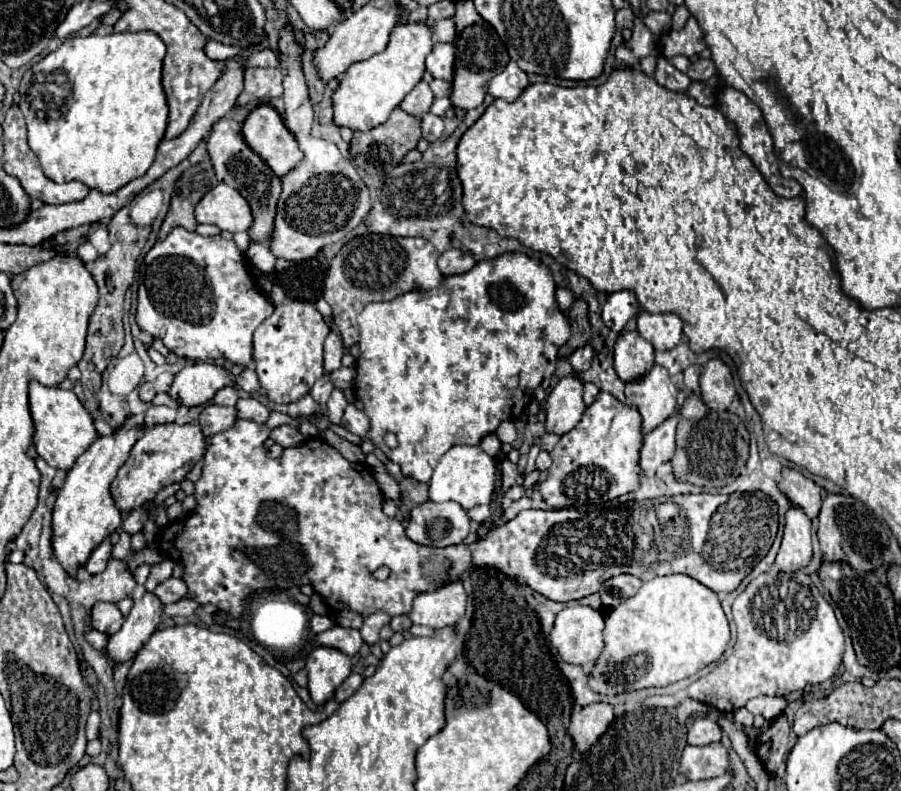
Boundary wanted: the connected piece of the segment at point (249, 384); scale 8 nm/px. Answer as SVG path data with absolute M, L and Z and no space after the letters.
M247 368L245 372L241 372L241 374L235 378L235 384L237 384L237 388L241 388L241 390L245 390L245 392L251 392L251 394L261 392L259 378L257 378L255 370L249 370L249 368Z

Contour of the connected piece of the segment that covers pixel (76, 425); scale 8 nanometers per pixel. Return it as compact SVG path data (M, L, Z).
M37 380L29 382L29 410L35 426L33 446L37 454L53 468L69 470L79 454L83 454L91 442L97 438L93 418L83 408L79 398L71 390L61 390L57 386L49 388Z

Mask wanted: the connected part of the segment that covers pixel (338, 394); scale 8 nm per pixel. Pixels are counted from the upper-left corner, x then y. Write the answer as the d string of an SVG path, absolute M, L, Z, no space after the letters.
M333 390L331 398L329 398L329 402L327 402L329 420L331 420L333 424L339 424L339 420L341 420L341 412L343 412L345 406L347 406L347 400L345 400L343 392L341 392L341 390Z

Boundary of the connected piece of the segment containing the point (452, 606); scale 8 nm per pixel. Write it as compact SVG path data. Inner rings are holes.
M449 582L431 592L423 592L413 600L411 620L415 624L425 624L431 628L455 626L465 614L467 594L463 582Z

